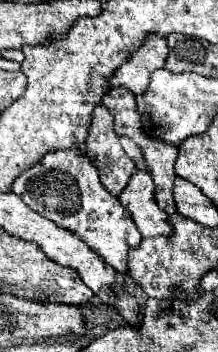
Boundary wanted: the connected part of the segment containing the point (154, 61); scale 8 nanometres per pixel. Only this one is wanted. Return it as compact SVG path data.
M148 35L144 43L116 69L116 73L110 77L112 87L126 87L134 95L142 95L150 85L150 75L156 69L162 69L168 55L168 45L164 37Z

